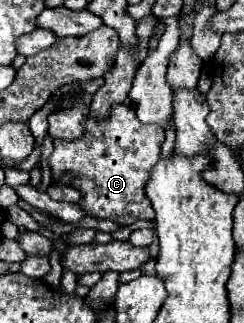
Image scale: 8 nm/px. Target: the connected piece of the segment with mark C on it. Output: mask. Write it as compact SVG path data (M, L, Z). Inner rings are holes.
M118 104L104 124L96 124L89 116L84 134L78 140L54 140L54 152L50 156L52 178L58 178L62 172L74 174L72 186L84 194L78 204L96 218L110 218L122 226L134 224L136 220L154 220L146 184L150 170L160 158L162 142L162 128L156 128L156 124L140 124L132 106Z

